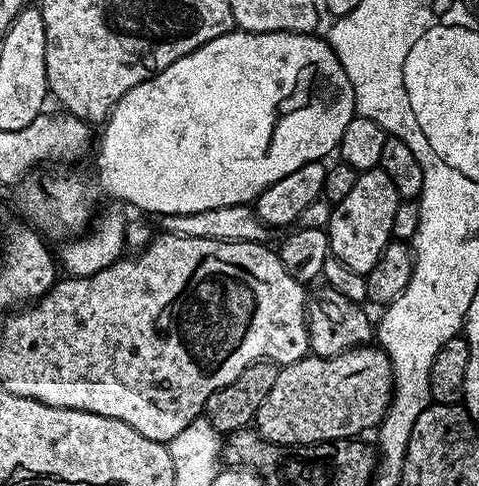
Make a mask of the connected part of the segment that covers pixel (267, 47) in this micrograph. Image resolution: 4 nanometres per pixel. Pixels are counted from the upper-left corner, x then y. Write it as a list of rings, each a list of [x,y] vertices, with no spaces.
[[[234,29],[223,37],[215,37],[215,41],[207,41],[199,49],[187,53],[187,57],[179,57],[167,69],[147,81],[135,85],[135,89],[127,89],[123,97],[113,107],[113,112],[105,120],[101,131],[101,144],[97,147],[97,179],[101,187],[113,199],[122,199],[133,207],[138,207],[146,216],[160,217],[173,214],[202,213],[203,210],[221,209],[224,206],[243,206],[252,204],[275,181],[283,181],[287,173],[295,173],[295,169],[303,169],[308,163],[319,163],[328,160],[328,155],[341,146],[343,129],[353,120],[357,110],[355,97],[351,89],[351,81],[347,81],[347,73],[335,57],[331,45],[324,38],[317,39],[316,34],[300,35],[286,31],[271,33],[251,33]]]

